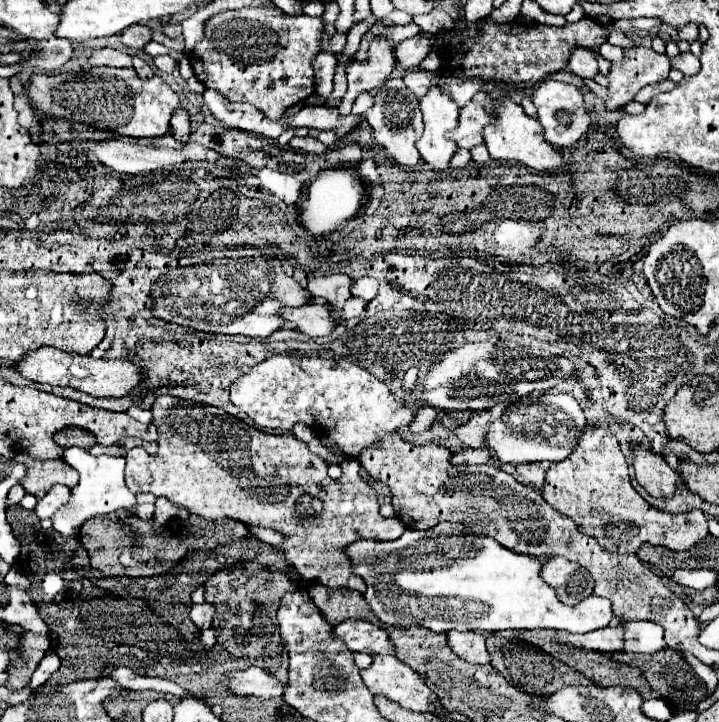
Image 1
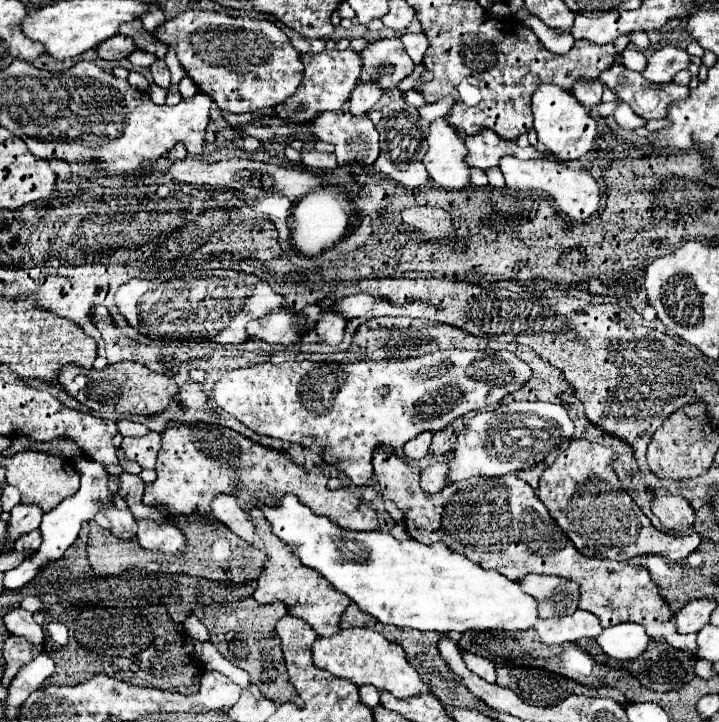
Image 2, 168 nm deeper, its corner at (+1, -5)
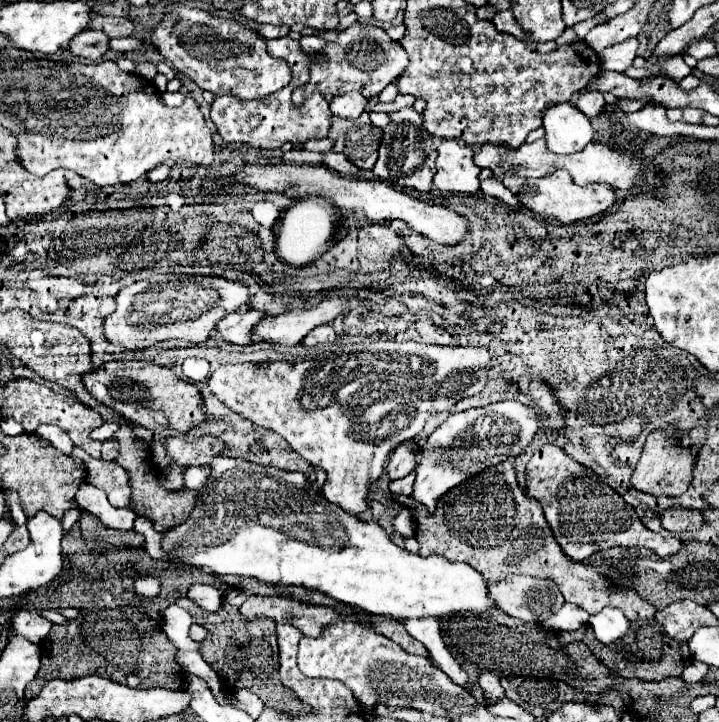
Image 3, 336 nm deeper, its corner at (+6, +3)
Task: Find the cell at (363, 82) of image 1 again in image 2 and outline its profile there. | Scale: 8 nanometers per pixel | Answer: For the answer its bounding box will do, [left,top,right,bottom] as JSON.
[349,81,383,115]

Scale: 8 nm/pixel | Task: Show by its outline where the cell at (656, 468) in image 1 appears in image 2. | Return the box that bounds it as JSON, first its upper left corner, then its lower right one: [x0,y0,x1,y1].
[651,495,695,531]

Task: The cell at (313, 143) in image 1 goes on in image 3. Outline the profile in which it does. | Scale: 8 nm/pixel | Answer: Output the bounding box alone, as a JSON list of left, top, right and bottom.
[324,153,360,177]

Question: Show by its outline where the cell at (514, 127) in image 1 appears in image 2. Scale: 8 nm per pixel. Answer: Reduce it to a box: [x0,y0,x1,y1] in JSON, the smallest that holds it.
[499,153,601,219]

